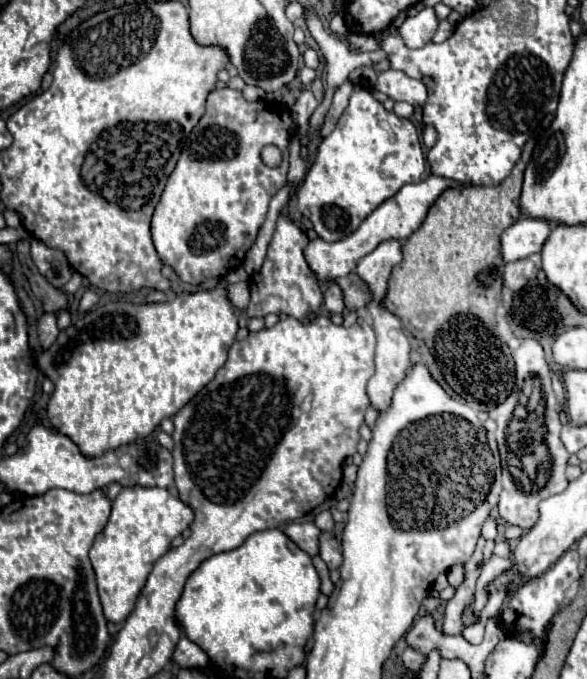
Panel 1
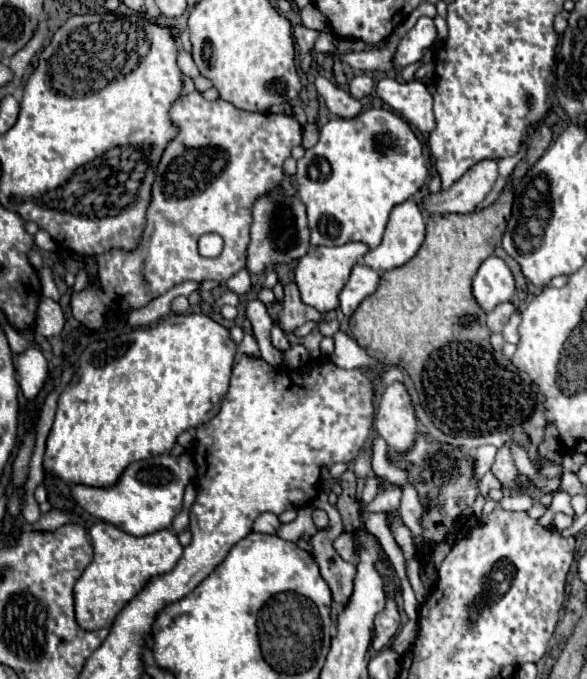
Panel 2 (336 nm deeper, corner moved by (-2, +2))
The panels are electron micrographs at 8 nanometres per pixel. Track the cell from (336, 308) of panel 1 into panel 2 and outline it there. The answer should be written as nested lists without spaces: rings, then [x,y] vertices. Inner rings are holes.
[[[354,265],[350,281],[346,283],[346,287],[340,293],[340,309],[346,317],[350,317],[356,307],[360,305],[360,301],[364,301],[368,295],[372,295],[380,285],[380,273],[374,271],[368,265]]]

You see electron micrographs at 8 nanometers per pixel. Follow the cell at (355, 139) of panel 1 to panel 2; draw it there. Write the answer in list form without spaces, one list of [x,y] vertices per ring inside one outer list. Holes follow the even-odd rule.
[[[366,109],[362,113],[358,113],[356,117],[352,119],[332,119],[328,121],[322,129],[320,129],[320,139],[314,147],[306,149],[304,157],[298,159],[298,171],[294,175],[294,189],[296,193],[300,195],[300,199],[304,201],[306,209],[308,209],[308,225],[310,225],[310,245],[312,247],[318,247],[318,245],[344,245],[344,243],[350,243],[350,241],[360,241],[364,245],[368,245],[368,249],[376,249],[376,245],[380,245],[382,241],[382,233],[386,229],[386,223],[388,223],[388,215],[392,211],[394,205],[398,203],[404,203],[406,199],[410,199],[416,191],[420,191],[420,187],[426,183],[426,177],[428,177],[428,167],[426,167],[426,161],[424,161],[424,155],[422,155],[422,145],[420,141],[416,139],[416,135],[412,133],[410,125],[398,117],[396,113],[388,111],[388,109]]]

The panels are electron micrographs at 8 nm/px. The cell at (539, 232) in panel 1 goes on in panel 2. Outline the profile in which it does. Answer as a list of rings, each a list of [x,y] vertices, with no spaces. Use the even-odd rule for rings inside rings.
[[[492,255],[488,257],[472,281],[472,295],[482,311],[492,311],[496,305],[512,301],[516,295],[514,277],[508,271],[508,265]]]

